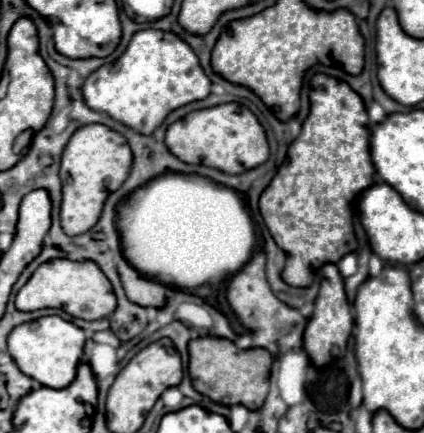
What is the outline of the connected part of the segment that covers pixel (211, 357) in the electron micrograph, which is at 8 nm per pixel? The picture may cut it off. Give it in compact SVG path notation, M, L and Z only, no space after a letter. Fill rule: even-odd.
M203 336L189 342L189 374L195 382L201 382L195 390L217 404L243 404L249 410L259 410L269 390L271 364L273 358L265 348L239 350L231 340L215 336Z

